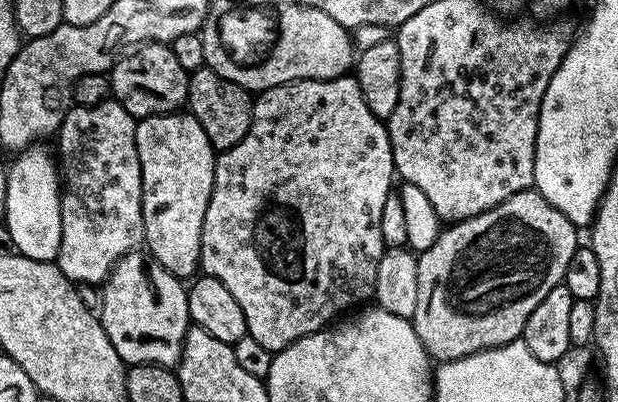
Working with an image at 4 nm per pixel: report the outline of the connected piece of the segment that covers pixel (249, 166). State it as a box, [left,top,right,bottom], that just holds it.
[200,74,396,353]

